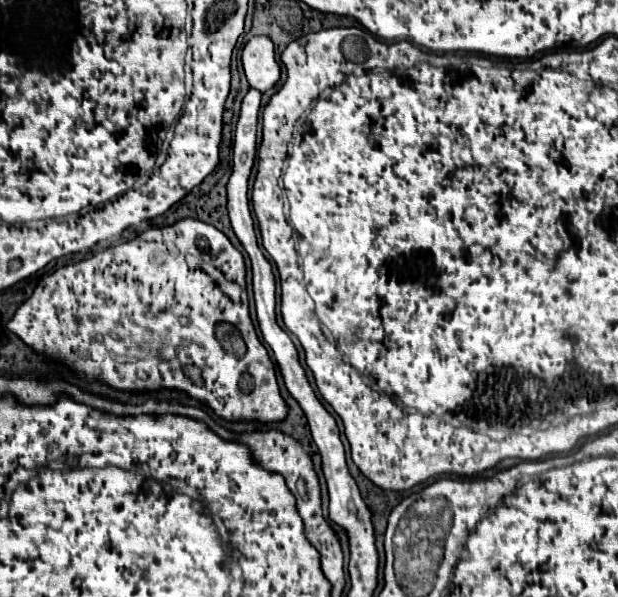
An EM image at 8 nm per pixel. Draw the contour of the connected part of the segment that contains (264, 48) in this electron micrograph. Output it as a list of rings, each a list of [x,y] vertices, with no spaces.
[[[267,35],[251,37],[245,45],[241,61],[249,85],[259,91],[271,89],[281,77],[281,65],[275,59],[273,41]]]

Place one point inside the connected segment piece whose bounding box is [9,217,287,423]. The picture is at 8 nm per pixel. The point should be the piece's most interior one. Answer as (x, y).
(124, 304)

